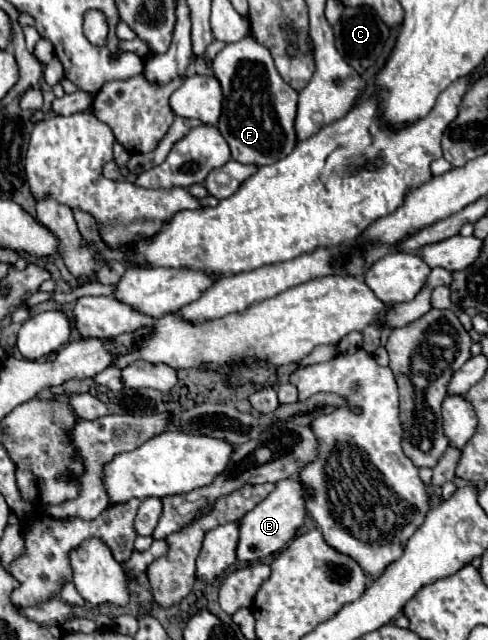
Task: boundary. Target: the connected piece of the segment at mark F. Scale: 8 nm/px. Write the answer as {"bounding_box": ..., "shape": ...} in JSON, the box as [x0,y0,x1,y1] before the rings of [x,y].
{"bounding_box":[213,32,297,164],"shape":[[[249,32],[235,44],[227,44],[213,58],[213,72],[223,86],[223,114],[217,128],[223,132],[231,154],[241,164],[275,164],[297,146],[295,116],[297,92],[279,76],[269,50]]]}

